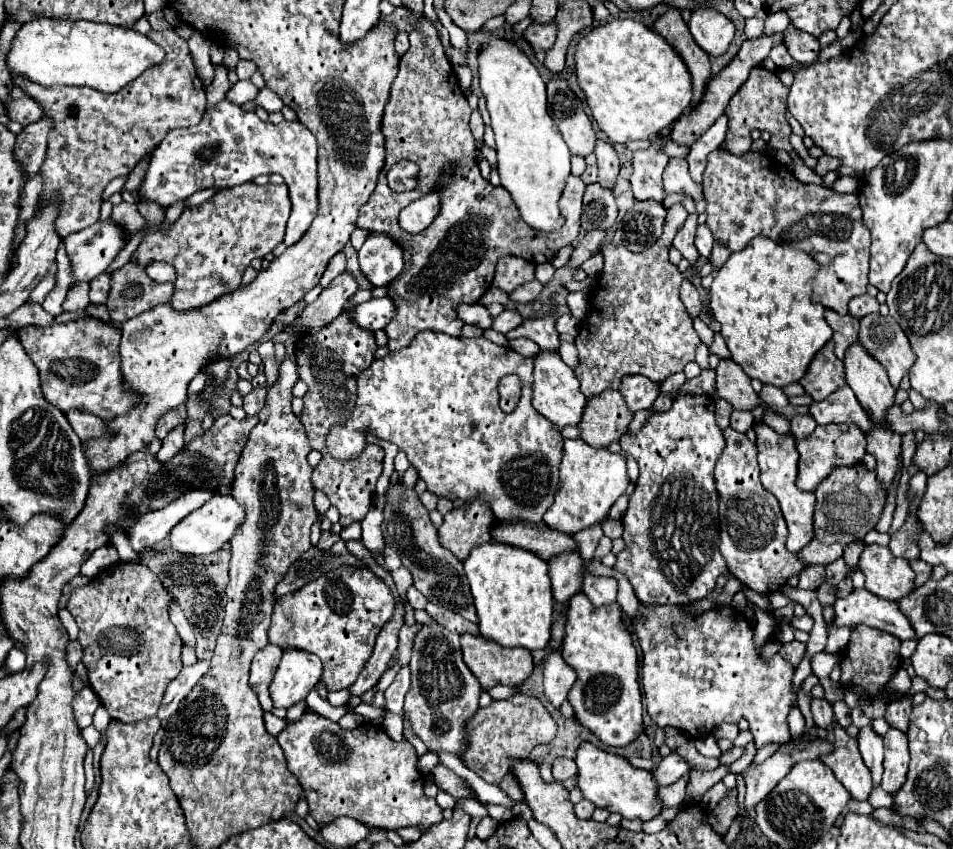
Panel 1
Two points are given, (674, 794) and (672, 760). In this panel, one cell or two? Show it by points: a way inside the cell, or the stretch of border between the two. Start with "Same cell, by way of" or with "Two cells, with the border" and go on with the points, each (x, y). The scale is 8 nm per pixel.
Two cells, with the border (658, 788), (668, 787), (669, 785), (675, 783), (675, 781), (678, 781), (682, 776), (684, 776), (684, 774), (690, 772)

